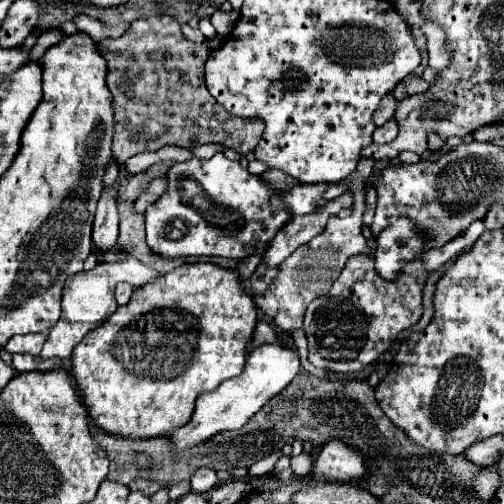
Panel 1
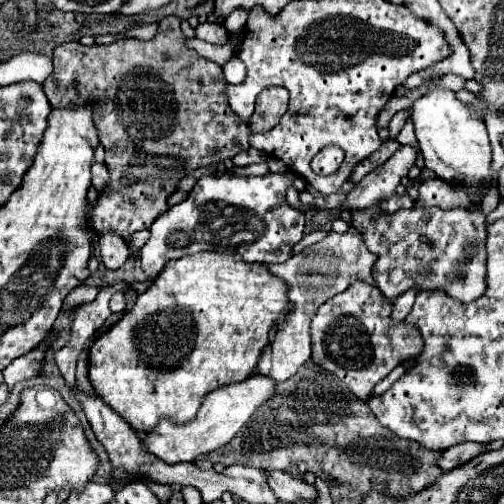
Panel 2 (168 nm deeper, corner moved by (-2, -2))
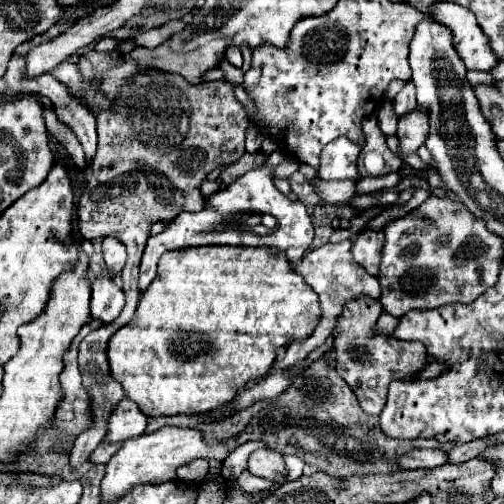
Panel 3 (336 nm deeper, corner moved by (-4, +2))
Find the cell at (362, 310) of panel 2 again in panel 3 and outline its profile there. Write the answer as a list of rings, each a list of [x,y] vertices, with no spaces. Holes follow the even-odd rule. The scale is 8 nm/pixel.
[[[353,298],[345,302],[341,314],[337,316],[335,334],[333,334],[333,354],[337,374],[353,388],[359,404],[369,414],[379,414],[387,400],[387,386],[391,380],[401,380],[419,372],[425,362],[425,346],[415,340],[399,340],[393,336],[379,334],[377,318],[383,312],[383,306],[375,298]]]

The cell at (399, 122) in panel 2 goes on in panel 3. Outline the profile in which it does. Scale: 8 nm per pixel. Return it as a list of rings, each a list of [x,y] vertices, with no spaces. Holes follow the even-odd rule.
[[[407,82],[405,88],[395,96],[393,110],[401,118],[403,114],[411,114],[415,108],[417,108],[417,102],[415,102],[415,86],[413,86],[413,82]]]

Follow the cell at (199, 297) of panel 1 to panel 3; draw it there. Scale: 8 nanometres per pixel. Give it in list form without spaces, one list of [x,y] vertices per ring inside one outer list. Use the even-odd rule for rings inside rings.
[[[201,246],[165,252],[159,260],[157,278],[141,294],[133,320],[109,340],[111,376],[149,418],[203,414],[231,402],[239,388],[265,376],[275,362],[277,348],[295,338],[307,338],[319,314],[317,294],[291,268],[285,254],[275,248]]]

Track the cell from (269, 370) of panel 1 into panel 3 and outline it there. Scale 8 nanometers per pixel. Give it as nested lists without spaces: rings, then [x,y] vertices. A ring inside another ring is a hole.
[[[163,426],[153,434],[143,434],[139,438],[127,440],[119,452],[109,460],[107,474],[101,482],[101,494],[105,502],[113,502],[127,490],[137,484],[163,484],[177,480],[177,468],[203,458],[203,432],[197,428],[179,428],[179,426]]]

